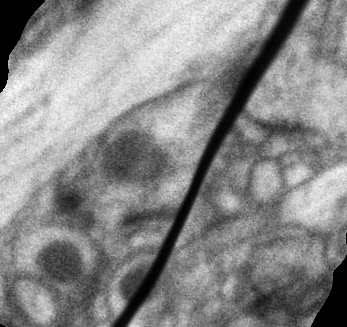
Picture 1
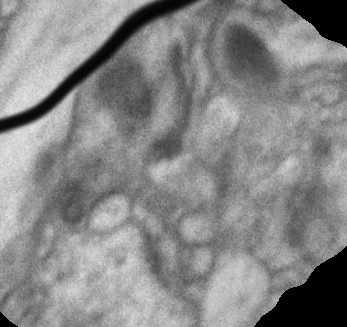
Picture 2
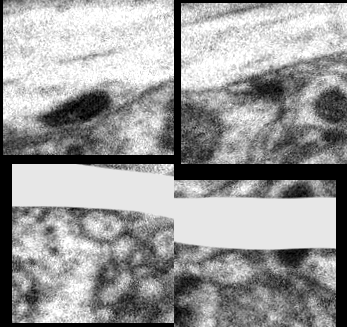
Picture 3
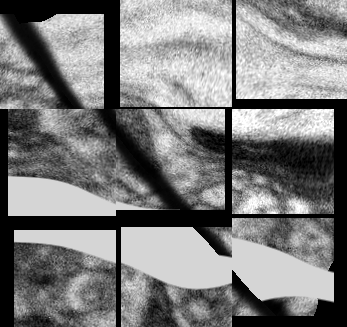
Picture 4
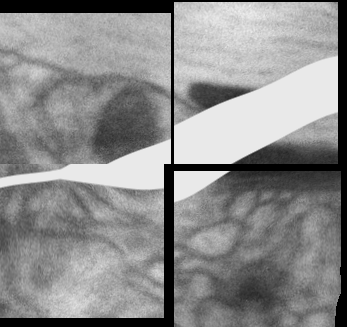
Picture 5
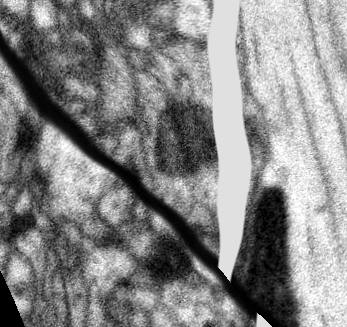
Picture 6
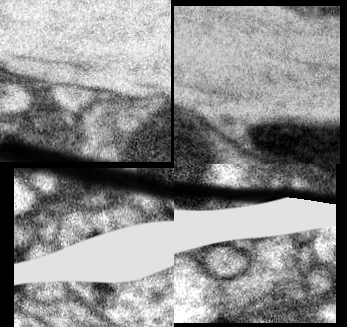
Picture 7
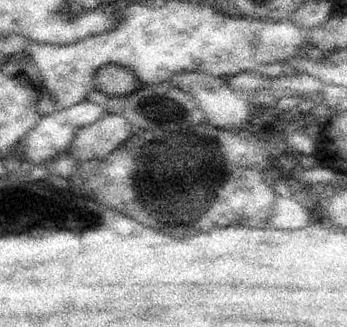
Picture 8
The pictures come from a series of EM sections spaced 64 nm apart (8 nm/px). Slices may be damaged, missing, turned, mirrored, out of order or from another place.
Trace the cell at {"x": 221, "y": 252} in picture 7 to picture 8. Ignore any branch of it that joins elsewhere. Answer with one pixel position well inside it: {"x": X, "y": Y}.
{"x": 112, "y": 79}

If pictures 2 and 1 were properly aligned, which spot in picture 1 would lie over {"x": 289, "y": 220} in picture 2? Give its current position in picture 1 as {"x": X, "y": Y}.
{"x": 280, "y": 273}

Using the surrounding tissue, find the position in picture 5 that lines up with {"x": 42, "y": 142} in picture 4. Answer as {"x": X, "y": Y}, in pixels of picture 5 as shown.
{"x": 6, "y": 146}

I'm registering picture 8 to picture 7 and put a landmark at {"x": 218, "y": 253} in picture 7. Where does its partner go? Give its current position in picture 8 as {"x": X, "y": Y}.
{"x": 124, "y": 85}

